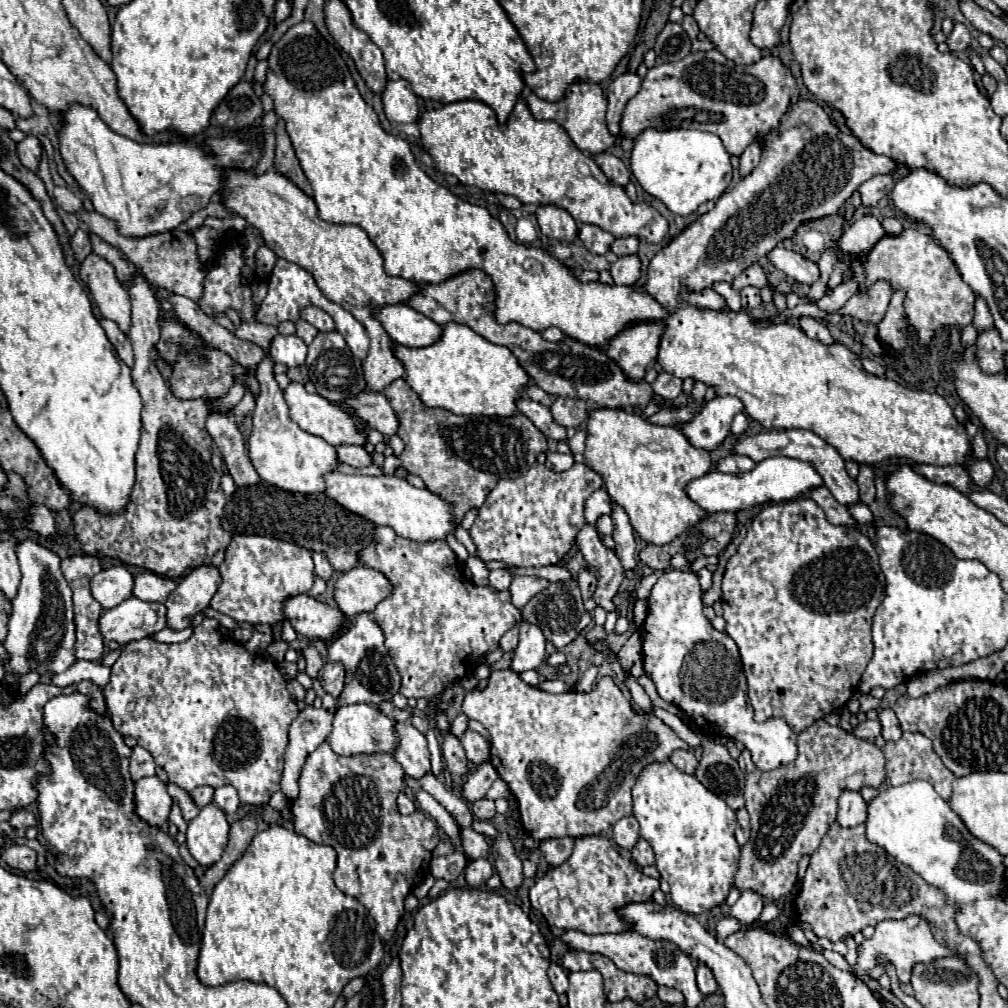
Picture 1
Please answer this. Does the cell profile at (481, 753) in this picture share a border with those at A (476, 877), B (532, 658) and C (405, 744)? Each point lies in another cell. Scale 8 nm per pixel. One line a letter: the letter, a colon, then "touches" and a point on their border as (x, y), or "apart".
A: apart
B: apart
C: apart

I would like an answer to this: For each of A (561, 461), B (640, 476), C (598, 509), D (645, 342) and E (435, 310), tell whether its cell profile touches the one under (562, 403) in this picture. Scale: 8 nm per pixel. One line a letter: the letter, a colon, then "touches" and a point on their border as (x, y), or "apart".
A: apart
B: touches (587, 416)
C: apart
D: apart
E: touches (575, 397)

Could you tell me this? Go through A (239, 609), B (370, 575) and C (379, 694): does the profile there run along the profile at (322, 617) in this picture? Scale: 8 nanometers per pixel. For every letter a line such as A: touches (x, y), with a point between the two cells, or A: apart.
A: touches (286, 599)
B: touches (341, 611)
C: touches (336, 633)

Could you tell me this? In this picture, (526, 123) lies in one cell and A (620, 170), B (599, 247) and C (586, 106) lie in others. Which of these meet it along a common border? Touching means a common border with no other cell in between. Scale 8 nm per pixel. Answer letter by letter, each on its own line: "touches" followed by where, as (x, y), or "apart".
A: touches (604, 173)
B: touches (599, 227)
C: touches (555, 123)

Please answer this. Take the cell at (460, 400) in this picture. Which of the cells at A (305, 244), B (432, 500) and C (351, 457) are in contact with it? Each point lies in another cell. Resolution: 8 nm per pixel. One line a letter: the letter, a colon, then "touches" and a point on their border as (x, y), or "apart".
A: touches (399, 360)
B: apart
C: apart

